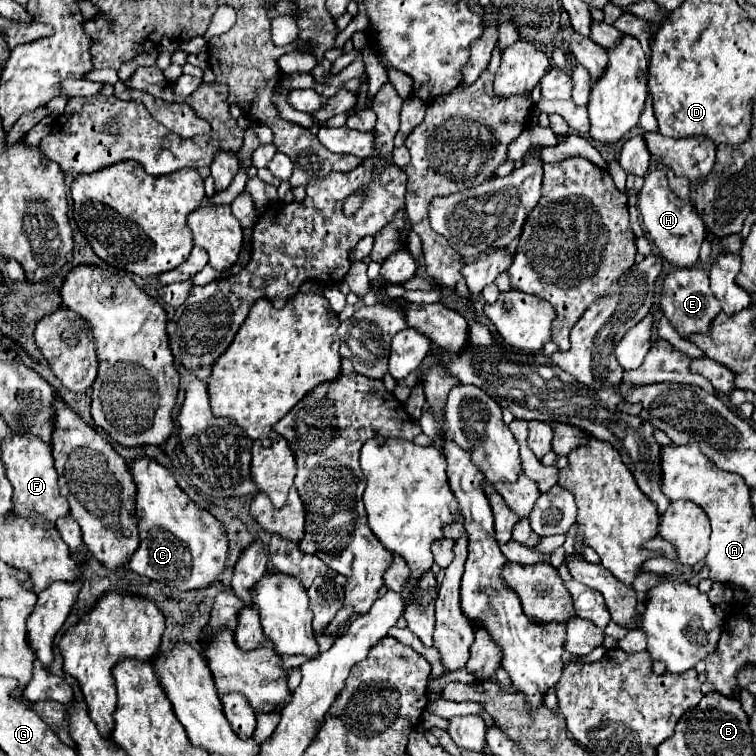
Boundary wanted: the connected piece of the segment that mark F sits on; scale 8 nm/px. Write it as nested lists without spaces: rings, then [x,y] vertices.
[[[11,433],[1,443],[1,461],[7,471],[7,479],[13,485],[13,511],[19,515],[41,515],[47,521],[55,523],[57,517],[69,513],[69,503],[61,497],[57,487],[57,471],[53,467],[51,447],[35,435],[29,433]]]

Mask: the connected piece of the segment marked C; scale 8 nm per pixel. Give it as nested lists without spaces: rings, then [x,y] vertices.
[[[137,457],[129,465],[137,495],[135,517],[139,521],[139,547],[127,567],[139,575],[159,581],[171,589],[205,589],[225,569],[227,535],[223,525],[199,509],[177,485],[173,473],[151,457]]]

